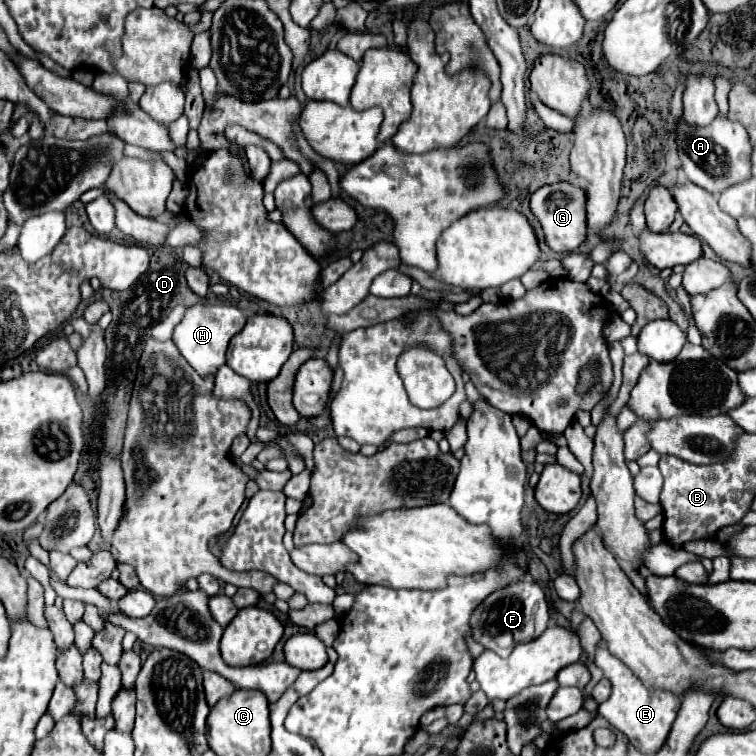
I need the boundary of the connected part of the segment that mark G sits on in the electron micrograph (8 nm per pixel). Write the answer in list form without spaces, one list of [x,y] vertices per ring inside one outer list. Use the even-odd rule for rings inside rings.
[[[557,182],[543,186],[531,194],[531,212],[539,220],[545,232],[545,244],[557,254],[569,254],[577,250],[587,236],[587,218],[585,218],[585,192],[569,182]]]

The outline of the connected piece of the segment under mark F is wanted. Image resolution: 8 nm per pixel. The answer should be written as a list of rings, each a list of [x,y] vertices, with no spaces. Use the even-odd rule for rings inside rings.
[[[529,580],[509,584],[507,588],[493,592],[471,616],[473,640],[499,656],[509,656],[517,644],[529,642],[545,632],[549,626],[549,610],[543,590]]]

